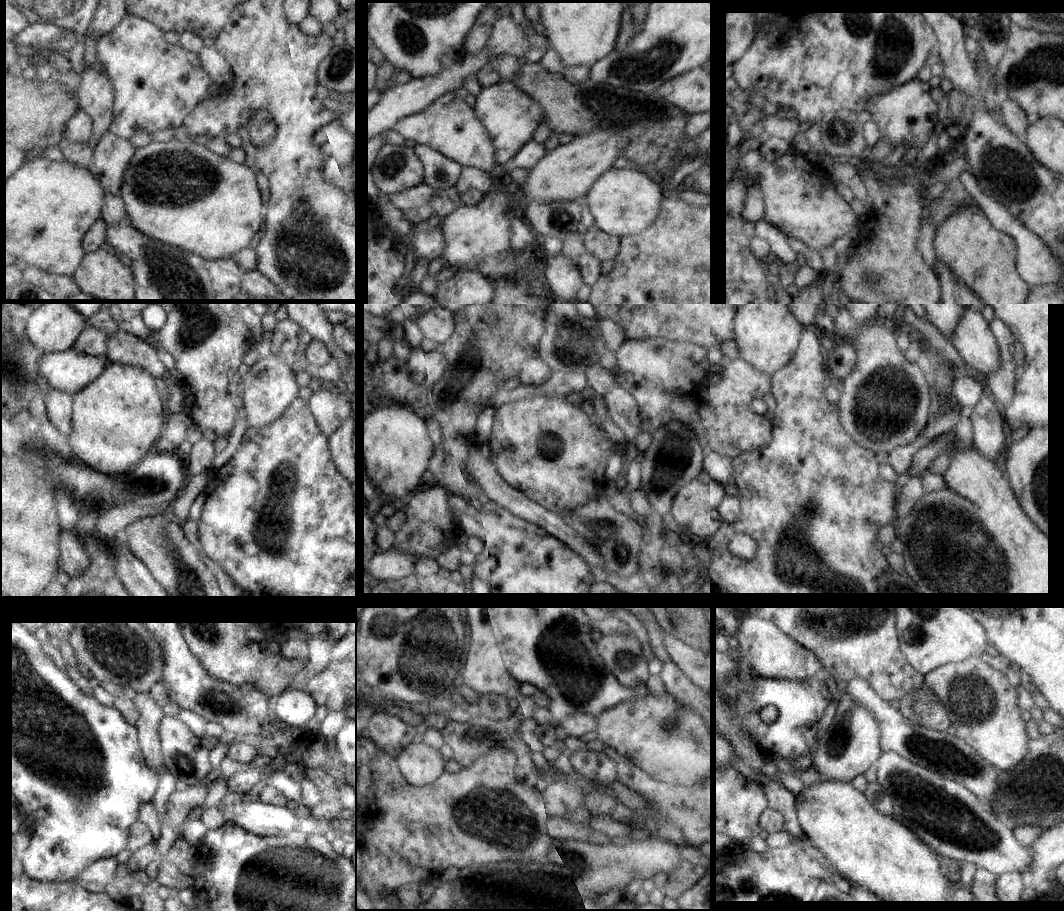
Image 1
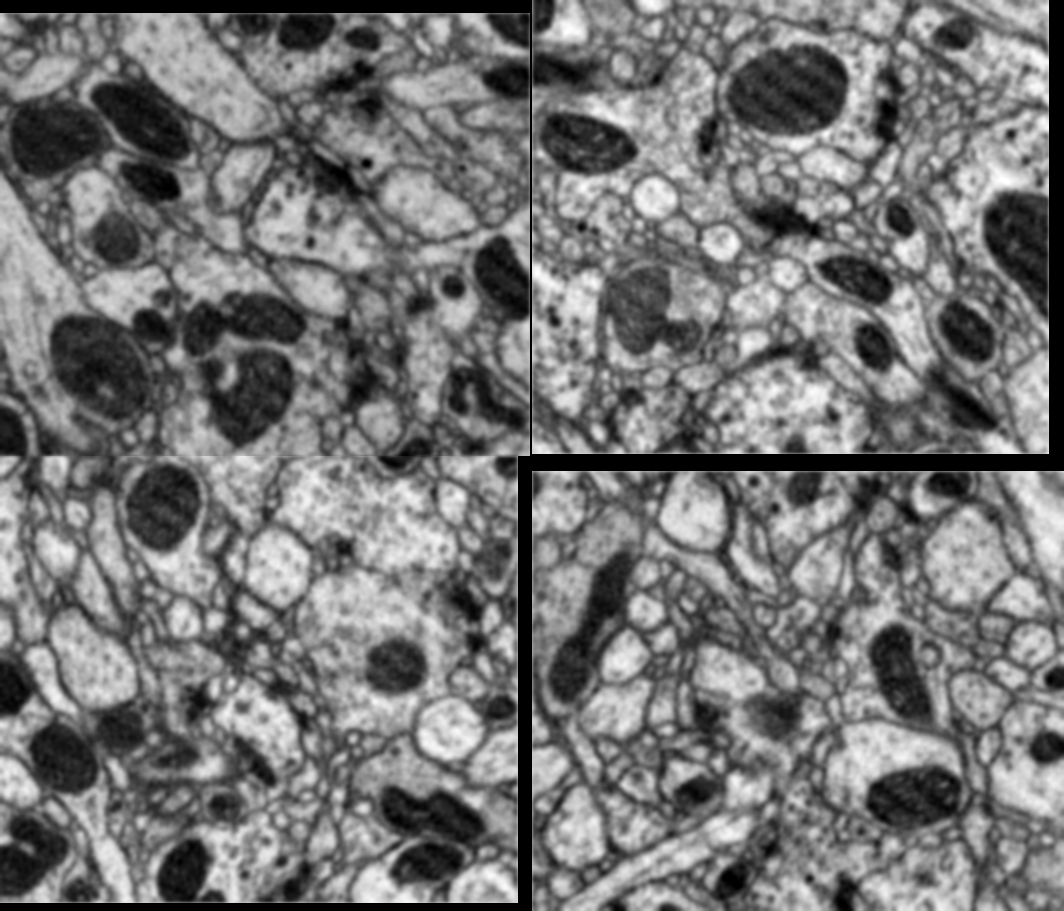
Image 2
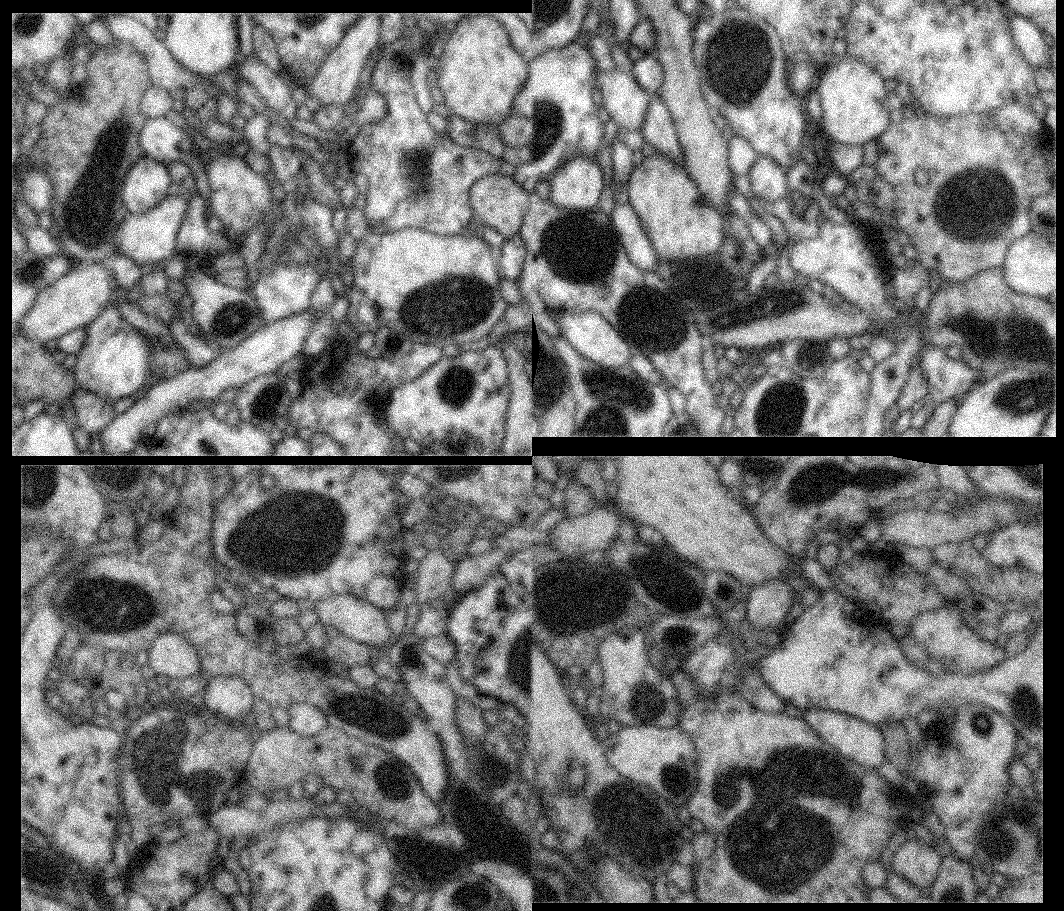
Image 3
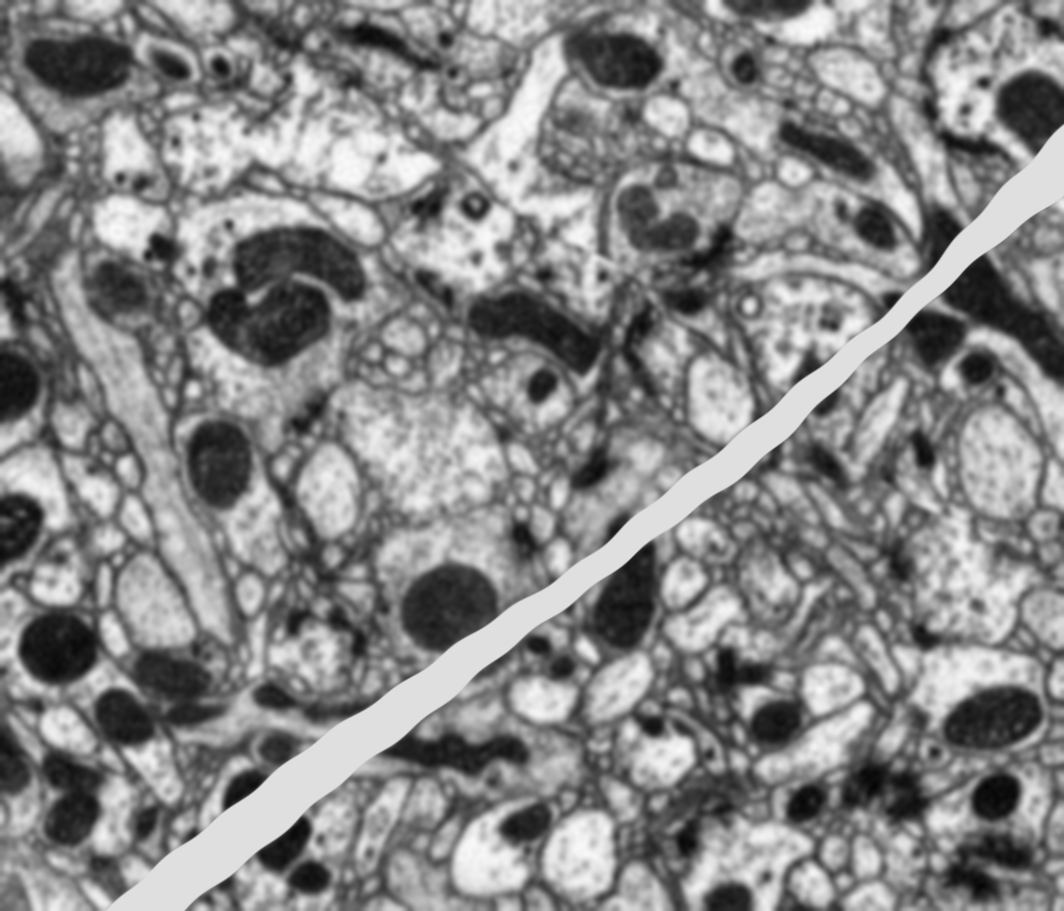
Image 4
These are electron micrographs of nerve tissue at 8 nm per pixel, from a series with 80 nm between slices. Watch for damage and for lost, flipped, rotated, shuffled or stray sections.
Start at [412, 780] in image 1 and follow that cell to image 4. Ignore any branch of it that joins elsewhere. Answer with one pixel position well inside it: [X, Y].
[668, 116]

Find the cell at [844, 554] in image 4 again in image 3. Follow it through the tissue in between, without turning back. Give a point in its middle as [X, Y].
[321, 188]

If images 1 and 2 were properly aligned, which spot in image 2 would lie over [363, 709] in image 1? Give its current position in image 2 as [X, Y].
[707, 252]

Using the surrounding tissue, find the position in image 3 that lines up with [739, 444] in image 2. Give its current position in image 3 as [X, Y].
[269, 893]

